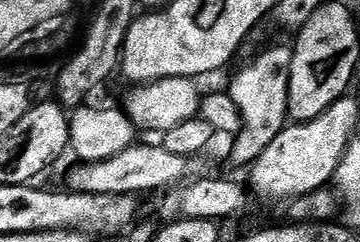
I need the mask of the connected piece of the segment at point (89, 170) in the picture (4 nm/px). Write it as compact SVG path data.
M135 142L120 154L106 158L104 161L77 163L77 168L68 176L67 187L73 192L86 194L110 194L111 196L131 196L140 192L156 192L167 184L179 185L188 172L189 157L182 154L170 154L159 143L141 144Z

